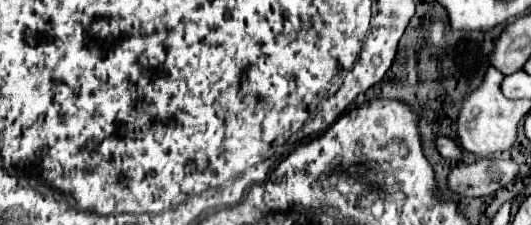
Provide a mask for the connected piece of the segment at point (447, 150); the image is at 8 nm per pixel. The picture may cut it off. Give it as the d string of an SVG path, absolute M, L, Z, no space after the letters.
M439 137L437 139L437 151L445 159L459 159L461 157L461 147L453 139L449 139L449 137Z

